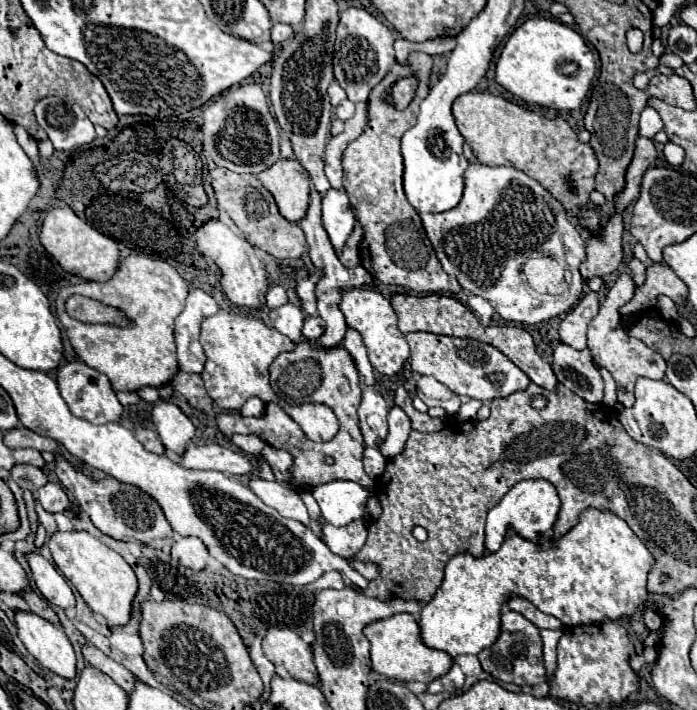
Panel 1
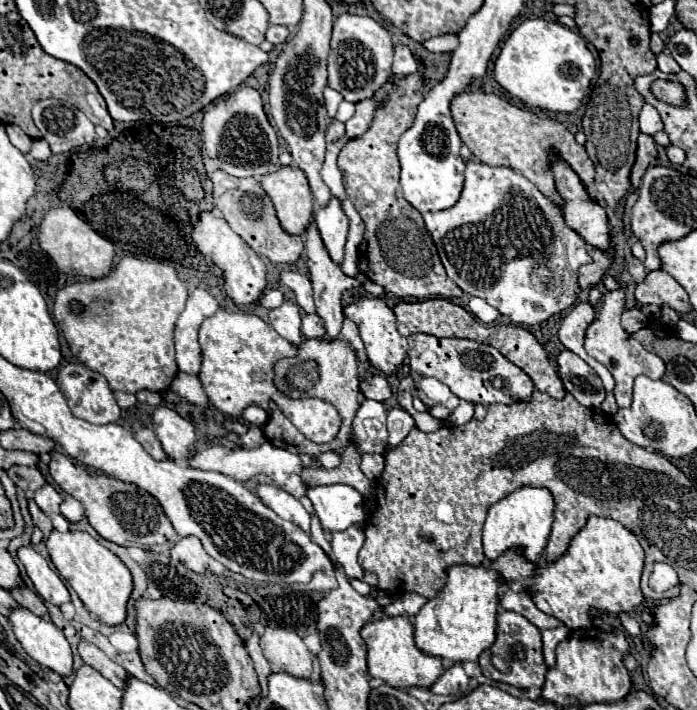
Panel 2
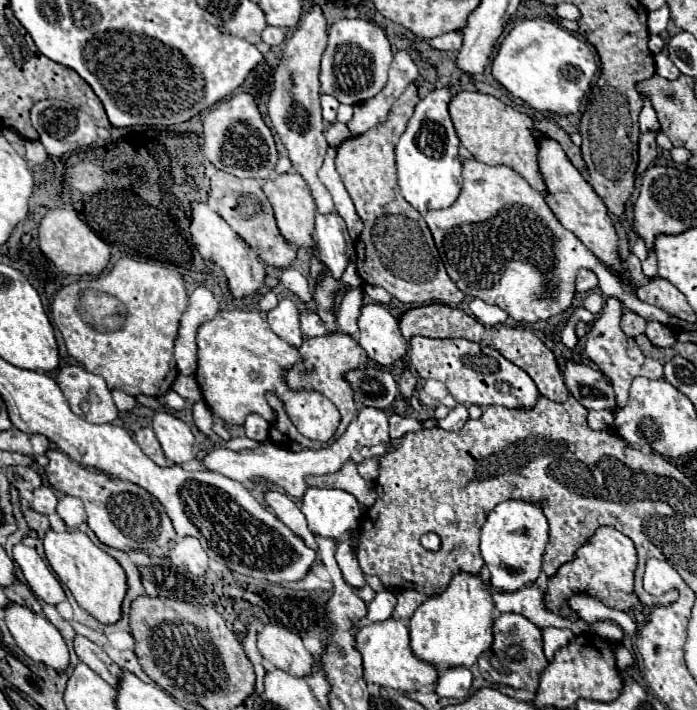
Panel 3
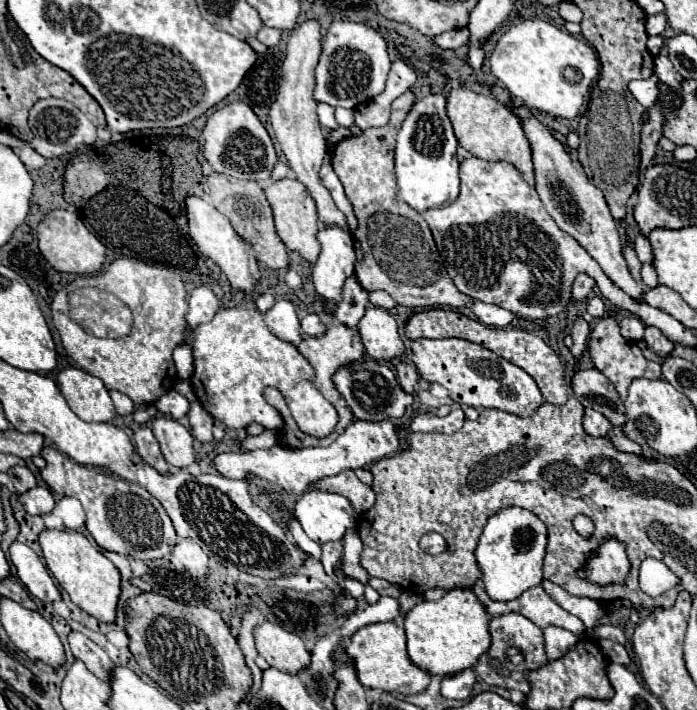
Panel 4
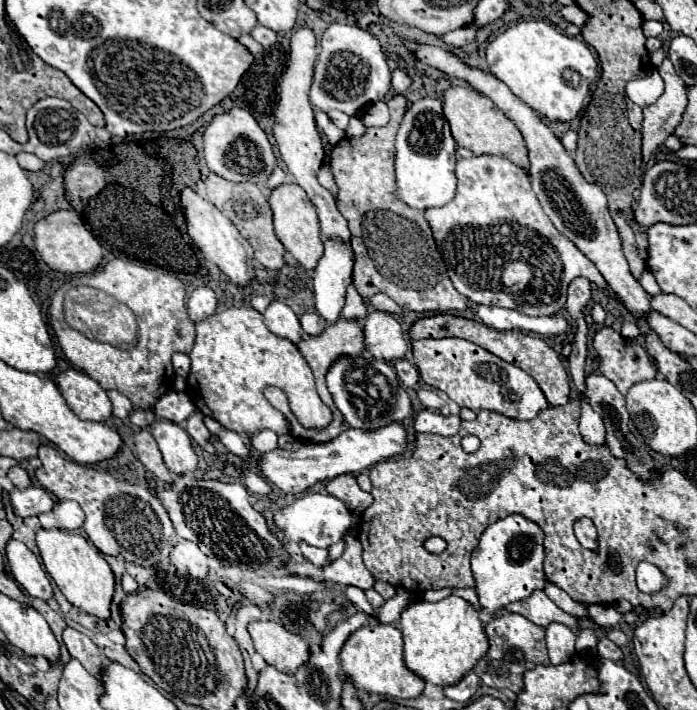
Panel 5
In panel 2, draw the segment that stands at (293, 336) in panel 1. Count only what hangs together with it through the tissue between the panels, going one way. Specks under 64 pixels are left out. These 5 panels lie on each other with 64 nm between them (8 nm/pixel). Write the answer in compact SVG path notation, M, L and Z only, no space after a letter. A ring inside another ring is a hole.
M284 302L280 308L270 310L270 326L288 342L298 346L302 342L300 332L300 308L294 302Z

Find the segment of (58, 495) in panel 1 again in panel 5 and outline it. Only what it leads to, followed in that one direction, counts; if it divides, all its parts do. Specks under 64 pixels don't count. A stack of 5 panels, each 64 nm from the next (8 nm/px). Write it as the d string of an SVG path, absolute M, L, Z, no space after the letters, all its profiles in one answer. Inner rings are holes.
M30 486L30 488L24 488L24 490L14 488L10 492L10 500L12 500L12 506L16 508L16 512L22 518L38 516L42 512L50 512L52 506L54 506L50 494L42 486Z

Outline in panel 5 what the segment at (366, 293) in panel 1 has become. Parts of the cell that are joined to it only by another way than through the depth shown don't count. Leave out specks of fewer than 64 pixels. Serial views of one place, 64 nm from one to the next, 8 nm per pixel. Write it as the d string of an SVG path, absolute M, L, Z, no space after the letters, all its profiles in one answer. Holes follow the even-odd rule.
M370 312L362 320L362 330L364 346L374 358L398 360L408 350L398 320L394 316L388 316L388 312Z

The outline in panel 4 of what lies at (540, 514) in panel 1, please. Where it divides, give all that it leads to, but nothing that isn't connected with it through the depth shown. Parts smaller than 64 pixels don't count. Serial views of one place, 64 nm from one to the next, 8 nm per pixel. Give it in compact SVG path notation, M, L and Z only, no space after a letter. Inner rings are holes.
M500 508L494 516L488 518L478 548L476 560L482 570L484 588L494 600L514 600L524 590L538 586L542 580L542 560L548 542L546 524L526 508Z

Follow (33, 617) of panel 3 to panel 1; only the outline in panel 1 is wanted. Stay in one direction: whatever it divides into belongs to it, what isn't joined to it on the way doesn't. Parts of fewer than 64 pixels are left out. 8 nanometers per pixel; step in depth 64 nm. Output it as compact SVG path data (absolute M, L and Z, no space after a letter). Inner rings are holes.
M16 612L16 628L26 650L42 666L62 678L76 678L74 646L60 626L54 626L32 612Z

